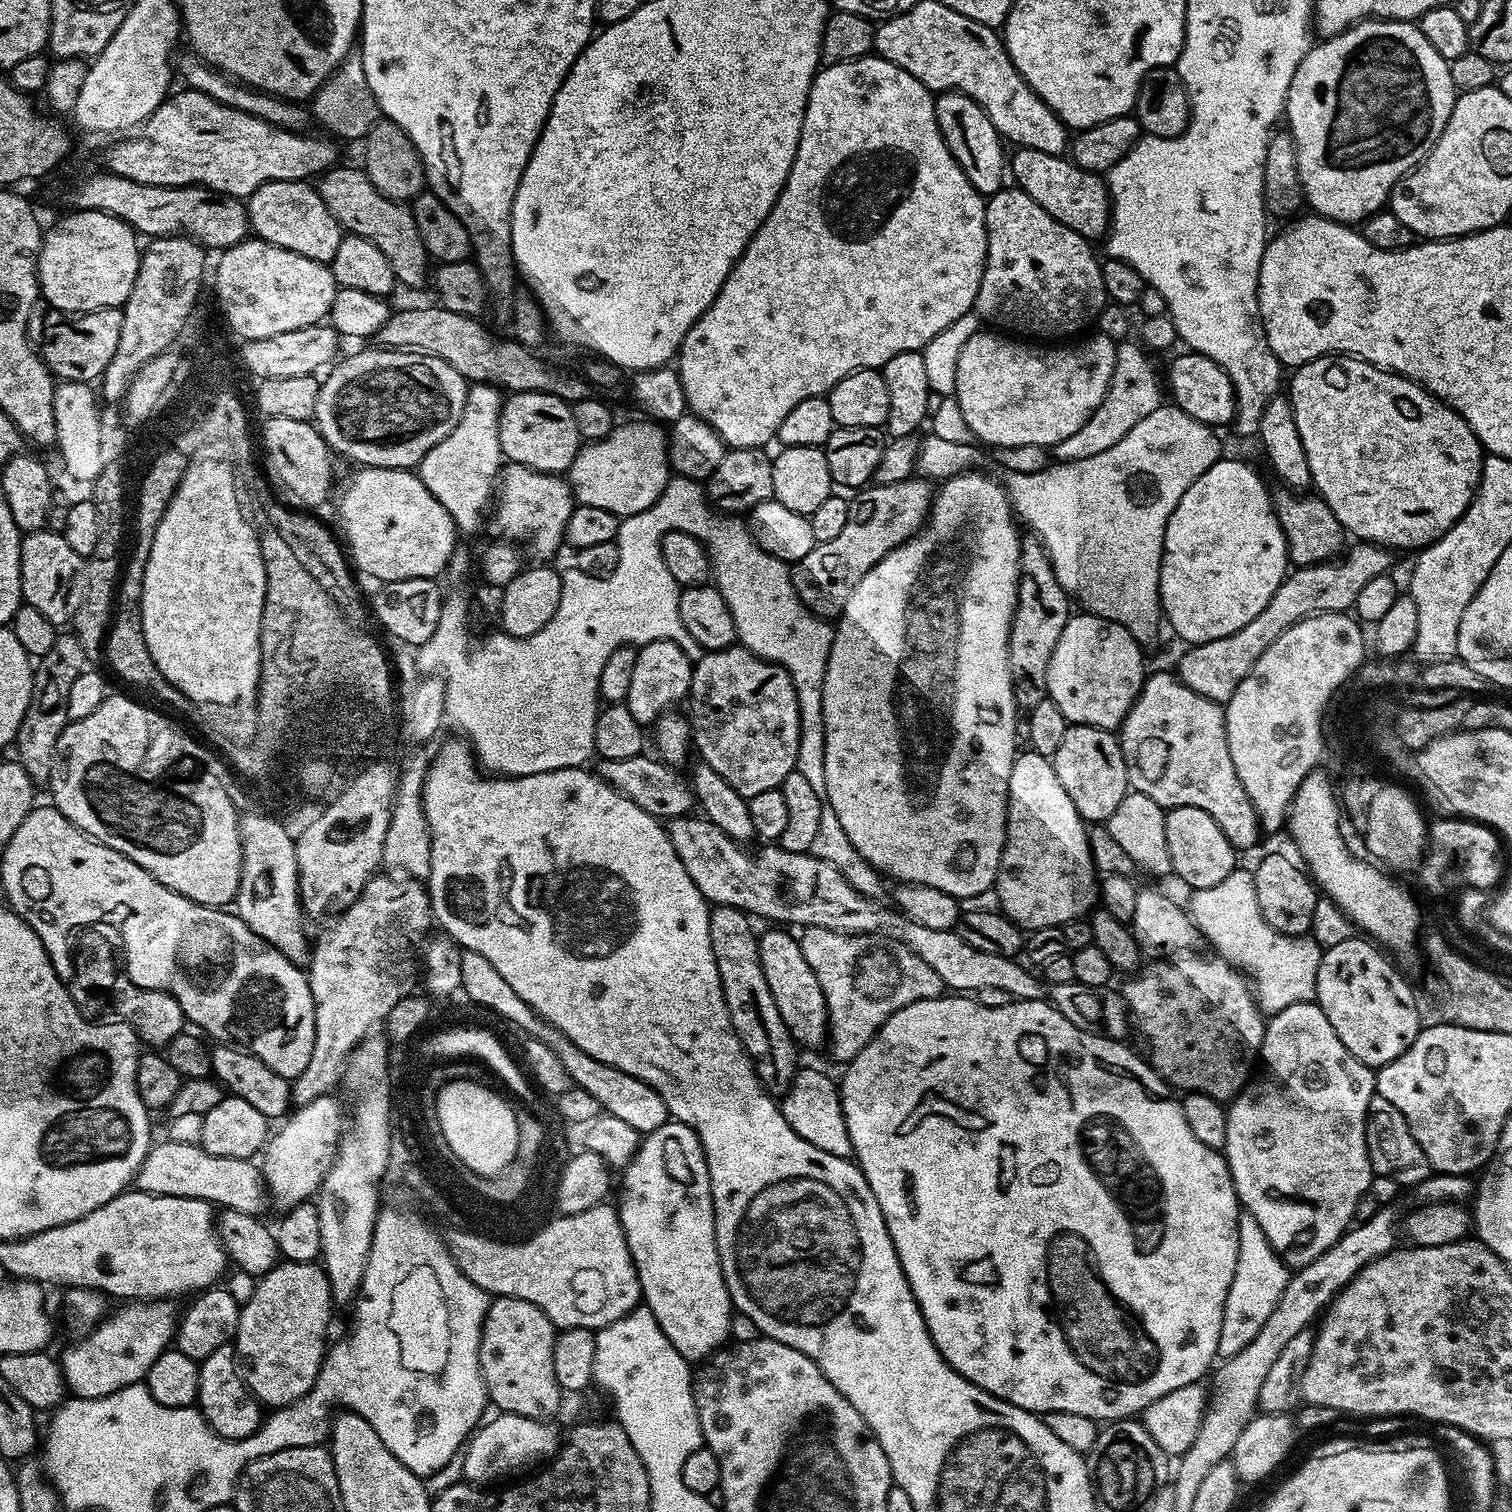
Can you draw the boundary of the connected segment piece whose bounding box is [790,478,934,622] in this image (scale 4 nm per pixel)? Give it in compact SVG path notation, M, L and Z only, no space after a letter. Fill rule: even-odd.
M909 478L893 484L873 483L851 497L846 527L838 533L838 538L817 543L806 558L795 561L790 568L794 590L812 615L832 622L844 613L854 586L862 582L864 575L886 554L920 531L934 496L931 487L927 479Z

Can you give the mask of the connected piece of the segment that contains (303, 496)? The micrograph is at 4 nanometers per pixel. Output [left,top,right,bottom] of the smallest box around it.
[264,417,334,510]

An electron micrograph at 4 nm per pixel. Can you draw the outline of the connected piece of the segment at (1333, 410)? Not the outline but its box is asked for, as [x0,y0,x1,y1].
[1291,356,1486,550]

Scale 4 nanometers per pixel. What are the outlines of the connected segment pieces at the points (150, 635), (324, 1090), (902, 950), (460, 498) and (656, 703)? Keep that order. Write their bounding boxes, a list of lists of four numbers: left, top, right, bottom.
[[142,461,266,705],[291,874,433,1105],[800,928,945,1066],[418,384,505,533],[626,640,692,726]]

